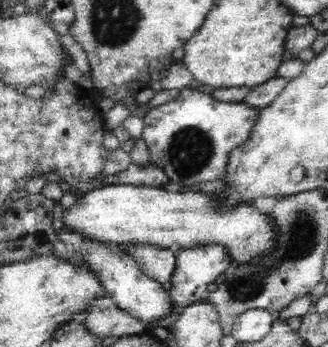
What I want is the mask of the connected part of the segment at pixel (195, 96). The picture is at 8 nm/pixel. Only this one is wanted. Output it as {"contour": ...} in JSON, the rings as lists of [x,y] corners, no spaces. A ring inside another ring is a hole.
{"contour":[[[186,86],[180,89],[180,93],[173,100],[153,107],[142,116],[144,128],[141,138],[148,145],[151,162],[165,172],[175,187],[202,184],[219,179],[225,174],[225,162],[228,161],[229,152],[247,139],[259,112],[246,103],[218,101],[210,93]]]}

